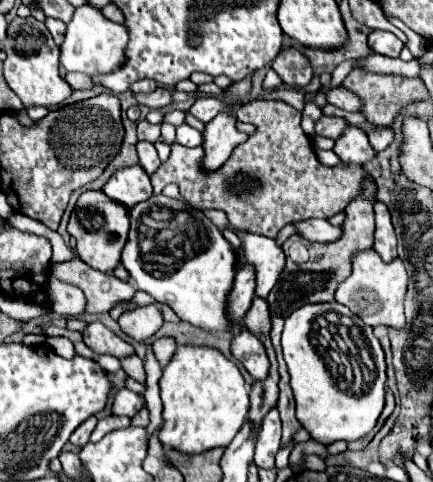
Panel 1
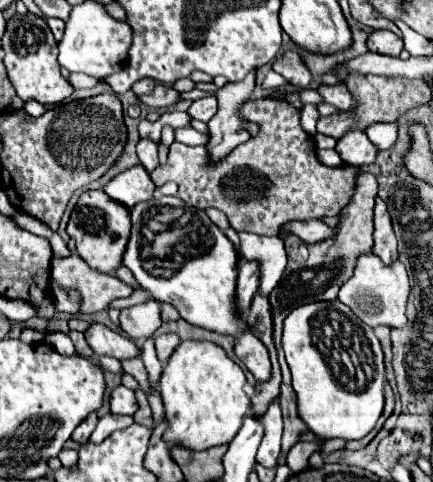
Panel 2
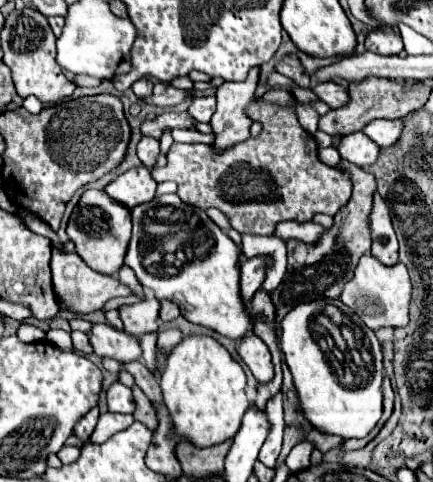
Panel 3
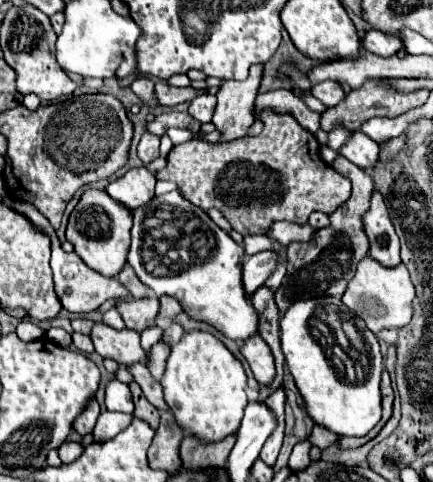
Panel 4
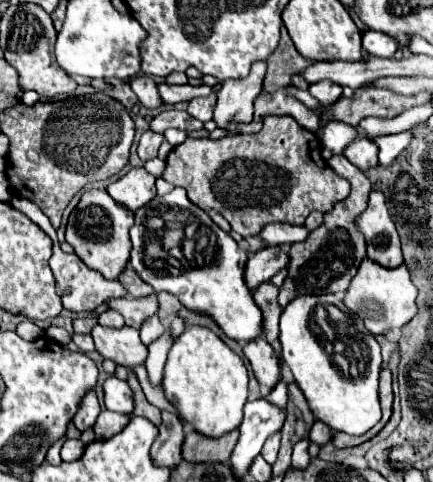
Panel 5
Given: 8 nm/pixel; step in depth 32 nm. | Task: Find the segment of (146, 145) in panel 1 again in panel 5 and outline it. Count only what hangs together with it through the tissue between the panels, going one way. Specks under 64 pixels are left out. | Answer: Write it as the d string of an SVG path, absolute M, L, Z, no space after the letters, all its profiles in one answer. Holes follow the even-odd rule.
M146 130L140 138L140 144L138 144L138 156L142 160L150 160L150 158L156 158L158 154L158 148L164 140L164 134L158 134L154 130Z

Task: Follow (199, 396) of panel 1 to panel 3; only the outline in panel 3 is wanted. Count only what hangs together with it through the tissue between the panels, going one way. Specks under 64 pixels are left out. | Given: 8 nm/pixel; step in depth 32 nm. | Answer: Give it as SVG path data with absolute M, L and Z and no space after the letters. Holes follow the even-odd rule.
M190 334L172 348L160 386L176 434L200 448L220 444L236 436L242 416L250 404L244 392L246 374L242 366L218 340L204 334Z

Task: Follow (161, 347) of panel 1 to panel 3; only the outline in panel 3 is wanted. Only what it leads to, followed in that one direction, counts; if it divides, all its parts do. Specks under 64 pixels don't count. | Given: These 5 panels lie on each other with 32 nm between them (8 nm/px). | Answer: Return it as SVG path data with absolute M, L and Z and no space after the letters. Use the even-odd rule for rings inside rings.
M168 328L168 330L160 332L160 336L158 336L158 344L164 344L164 348L172 350L172 348L178 344L180 338L182 338L182 334L180 334L178 328Z

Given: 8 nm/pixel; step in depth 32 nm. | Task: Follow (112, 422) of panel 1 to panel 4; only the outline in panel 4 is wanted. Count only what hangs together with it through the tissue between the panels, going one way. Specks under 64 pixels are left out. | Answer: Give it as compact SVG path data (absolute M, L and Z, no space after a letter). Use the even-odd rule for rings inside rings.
M102 412L98 416L98 422L94 426L94 440L96 442L104 442L114 438L118 432L122 432L132 420L132 414L116 414L116 412Z

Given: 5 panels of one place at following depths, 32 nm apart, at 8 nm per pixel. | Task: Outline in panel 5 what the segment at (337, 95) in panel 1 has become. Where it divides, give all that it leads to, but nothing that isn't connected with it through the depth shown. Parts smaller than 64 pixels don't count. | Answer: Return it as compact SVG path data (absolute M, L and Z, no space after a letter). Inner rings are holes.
M324 80L324 82L316 82L316 84L310 84L308 92L322 104L334 104L340 96L342 96L342 86L338 84L332 84L330 80Z

